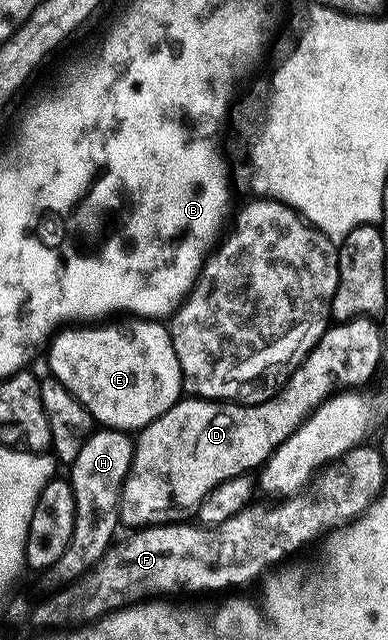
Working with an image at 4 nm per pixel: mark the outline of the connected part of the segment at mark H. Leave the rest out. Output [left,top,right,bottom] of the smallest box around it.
[52,429,135,580]

